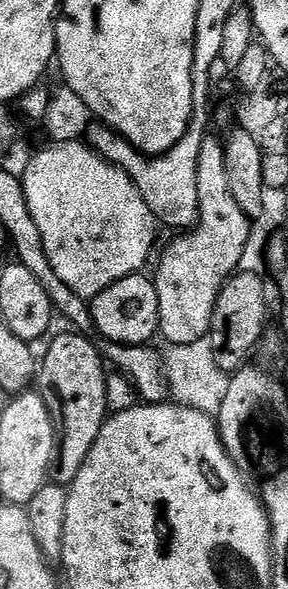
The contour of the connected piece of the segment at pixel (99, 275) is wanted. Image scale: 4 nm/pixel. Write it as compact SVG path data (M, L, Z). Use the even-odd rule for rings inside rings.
M84 140L47 145L30 159L25 173L20 174L27 207L31 211L31 219L35 219L35 227L39 227L43 251L55 275L72 293L83 299L92 299L119 279L144 270L141 268L148 263L149 256L150 261L154 256L153 244L157 241L159 223L155 215L151 215L151 207L143 203L143 195L139 195L129 175L102 159Z

